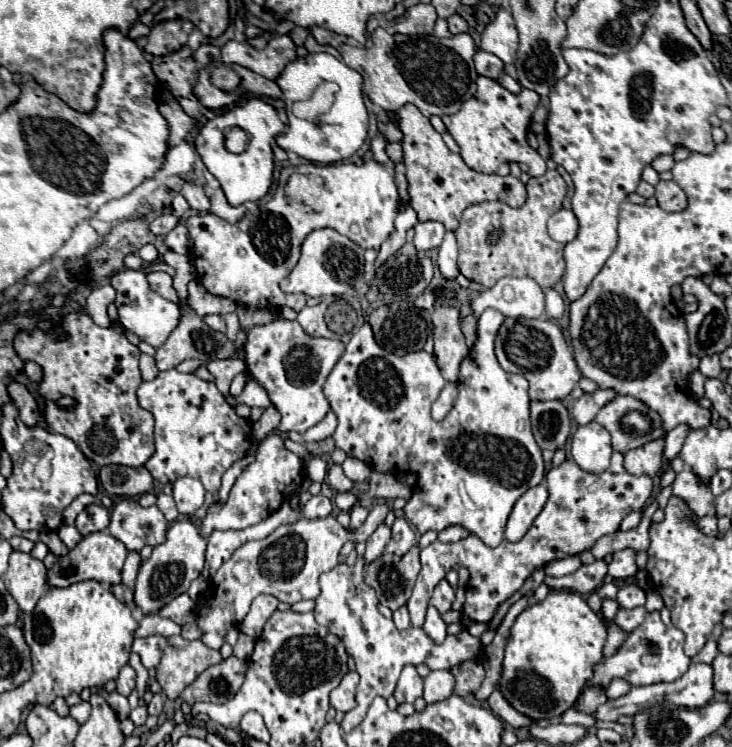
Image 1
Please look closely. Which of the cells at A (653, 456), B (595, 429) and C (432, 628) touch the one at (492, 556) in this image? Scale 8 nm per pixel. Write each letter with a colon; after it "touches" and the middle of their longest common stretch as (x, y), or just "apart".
A: touches (631, 472)
B: touches (593, 472)
C: touches (425, 615)

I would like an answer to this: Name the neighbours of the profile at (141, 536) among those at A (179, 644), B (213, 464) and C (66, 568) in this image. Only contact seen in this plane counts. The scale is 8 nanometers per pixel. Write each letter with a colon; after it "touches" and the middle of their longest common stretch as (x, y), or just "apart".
A: apart
B: apart
C: touches (118, 539)

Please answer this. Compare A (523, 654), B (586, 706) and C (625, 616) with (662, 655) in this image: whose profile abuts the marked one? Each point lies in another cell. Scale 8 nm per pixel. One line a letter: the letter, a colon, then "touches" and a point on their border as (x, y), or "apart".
A: touches (592, 670)
B: touches (596, 685)
C: touches (639, 624)

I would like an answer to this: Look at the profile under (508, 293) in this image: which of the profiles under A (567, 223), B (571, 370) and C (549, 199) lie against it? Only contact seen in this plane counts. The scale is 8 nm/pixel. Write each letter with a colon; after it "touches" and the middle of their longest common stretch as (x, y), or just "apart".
A: apart
B: touches (523, 317)
C: touches (516, 276)

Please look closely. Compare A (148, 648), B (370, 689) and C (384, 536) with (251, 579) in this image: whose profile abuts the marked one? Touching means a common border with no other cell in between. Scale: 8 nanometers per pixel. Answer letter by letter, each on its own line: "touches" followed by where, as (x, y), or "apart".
A: apart
B: touches (321, 576)
C: touches (373, 530)

